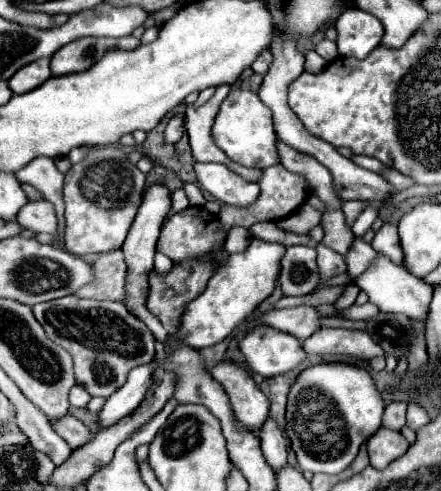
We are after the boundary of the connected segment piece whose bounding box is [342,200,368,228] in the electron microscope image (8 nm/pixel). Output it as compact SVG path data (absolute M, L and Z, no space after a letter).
M360 200L345 201L342 205L342 210L345 213L346 224L349 228L353 225L357 216L366 207L368 202Z

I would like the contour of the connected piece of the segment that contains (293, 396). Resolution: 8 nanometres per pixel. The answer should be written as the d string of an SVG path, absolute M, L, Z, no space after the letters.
M321 362L305 368L295 378L287 398L285 432L301 470L313 474L339 474L357 456L359 446L381 426L385 404L371 374L355 364Z

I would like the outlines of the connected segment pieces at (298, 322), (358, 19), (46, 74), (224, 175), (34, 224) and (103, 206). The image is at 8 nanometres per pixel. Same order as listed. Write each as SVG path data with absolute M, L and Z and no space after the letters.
M295 306L295 308L283 308L283 310L269 310L255 322L289 332L297 340L307 340L313 332L321 328L321 318L325 316L317 312L317 308L313 306Z
M359 8L345 10L335 22L335 30L341 56L365 58L373 48L381 44L383 38L383 24Z
M49 58L43 60L35 60L23 68L19 68L19 72L15 76L11 76L9 80L9 88L15 94L23 94L29 92L31 88L37 88L39 84L43 84L47 78L51 78L51 70L49 70Z
M195 164L199 184L209 190L217 200L233 206L251 206L259 198L259 186L255 182L247 182L223 164Z
M29 200L17 216L17 222L33 232L57 234L57 216L49 200Z
M115 146L97 148L83 162L71 166L69 172L65 174L63 186L65 250L75 256L85 256L121 248L138 210L135 204L135 178L145 180L145 176Z

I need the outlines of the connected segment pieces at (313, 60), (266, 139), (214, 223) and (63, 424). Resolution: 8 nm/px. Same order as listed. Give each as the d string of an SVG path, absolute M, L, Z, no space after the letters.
M307 52L305 54L305 70L307 72L321 72L325 66L327 66L327 62L317 52Z
M235 90L221 102L219 112L215 116L213 132L215 144L237 164L249 168L269 168L279 164L277 152L277 136L271 122L271 110L259 100L259 96L251 90Z
M189 206L187 210L175 212L171 218L165 220L161 226L161 234L157 240L157 252L171 258L173 264L181 264L183 260L195 260L195 256L207 256L207 252L215 252L215 260L223 264L223 260L229 256L223 248L223 230L219 228L219 218L207 212L203 206Z
M71 414L61 416L59 420L55 420L55 424L51 424L51 428L53 428L61 438L65 438L67 444L69 444L73 450L91 440L91 432L85 428L85 424L79 422L77 418L73 418Z

